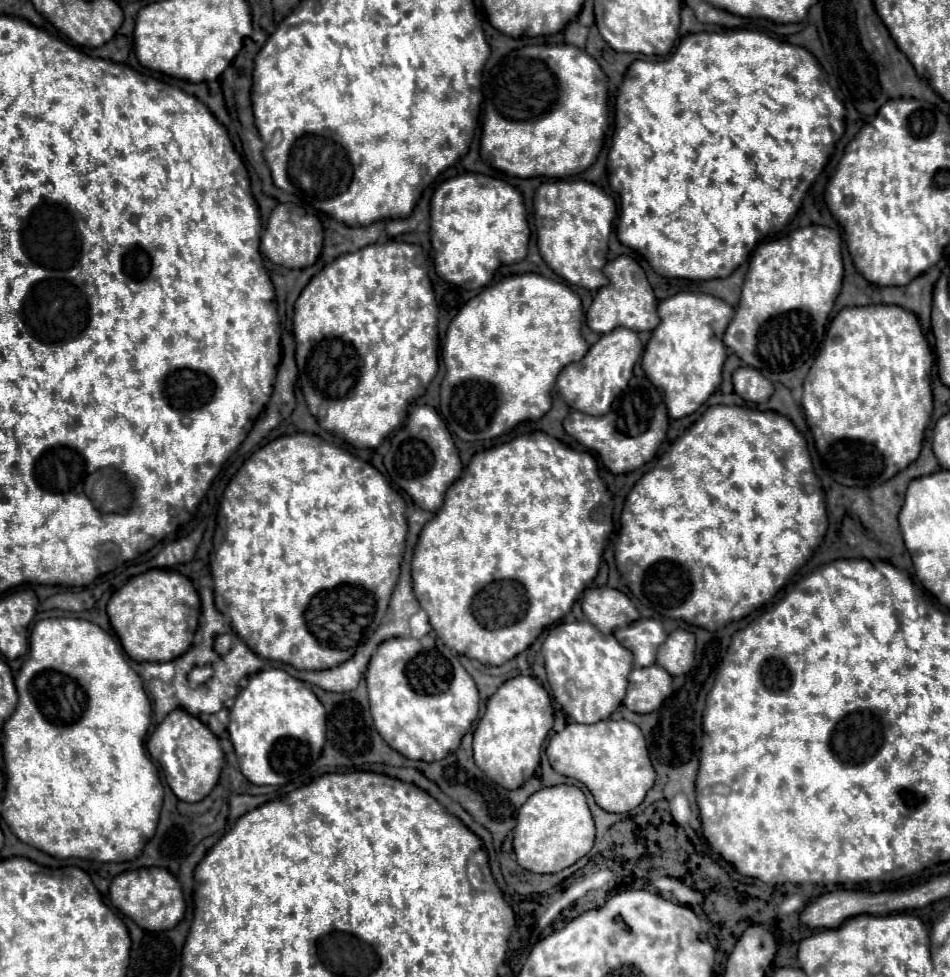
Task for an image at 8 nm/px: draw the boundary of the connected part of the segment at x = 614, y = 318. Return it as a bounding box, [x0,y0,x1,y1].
[586,255,660,333]

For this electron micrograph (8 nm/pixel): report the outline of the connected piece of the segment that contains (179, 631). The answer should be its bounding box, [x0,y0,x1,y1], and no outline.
[108,569,200,661]

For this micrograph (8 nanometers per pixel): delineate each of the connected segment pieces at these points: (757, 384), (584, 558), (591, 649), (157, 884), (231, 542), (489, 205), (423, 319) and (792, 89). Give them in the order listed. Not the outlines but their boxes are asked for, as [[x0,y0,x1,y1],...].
[[732,367,774,403],[410,431,613,665],[542,621,634,723],[110,867,184,931],[210,433,406,669],[430,172,530,289],[294,243,438,449],[608,29,845,281]]

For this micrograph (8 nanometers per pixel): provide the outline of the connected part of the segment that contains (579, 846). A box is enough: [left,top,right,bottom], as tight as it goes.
[514,787,594,873]

